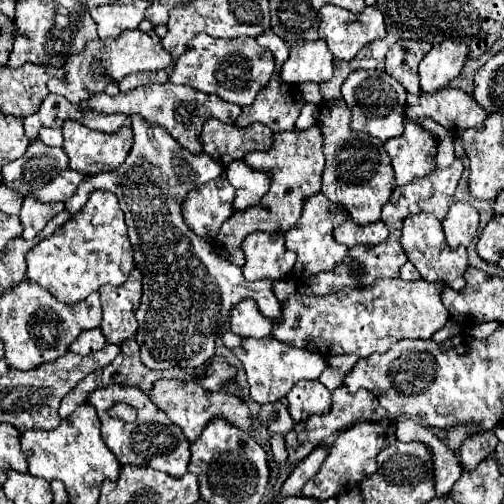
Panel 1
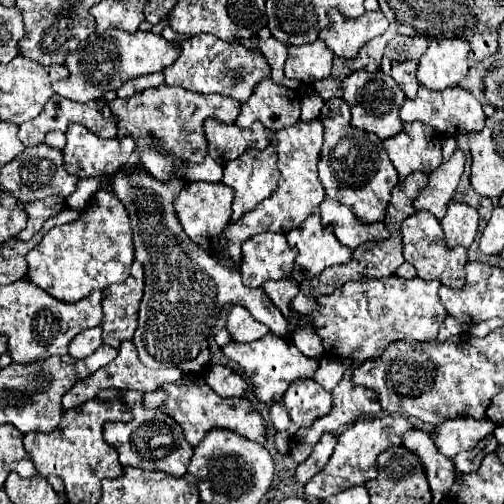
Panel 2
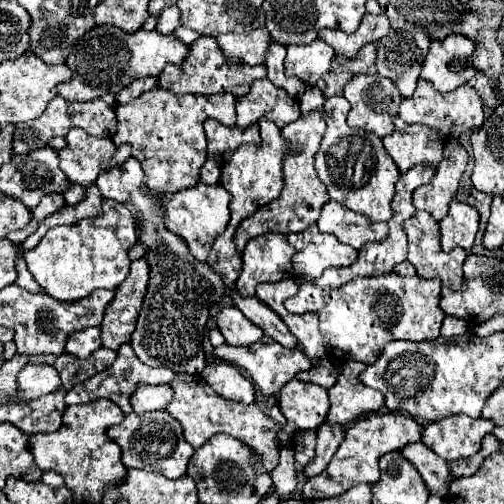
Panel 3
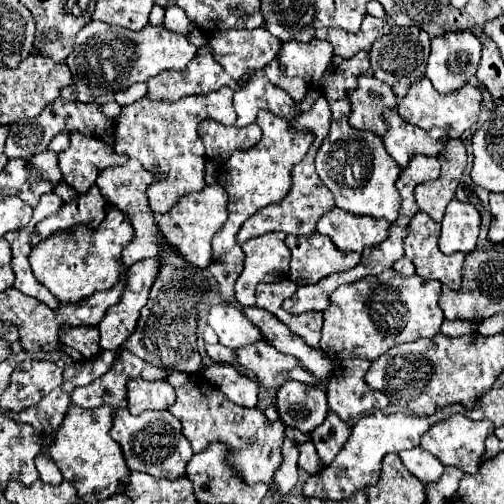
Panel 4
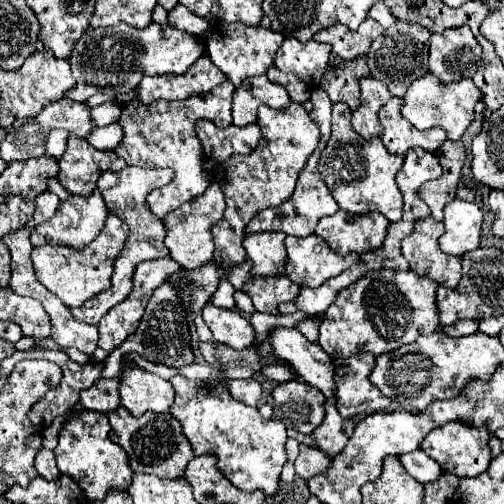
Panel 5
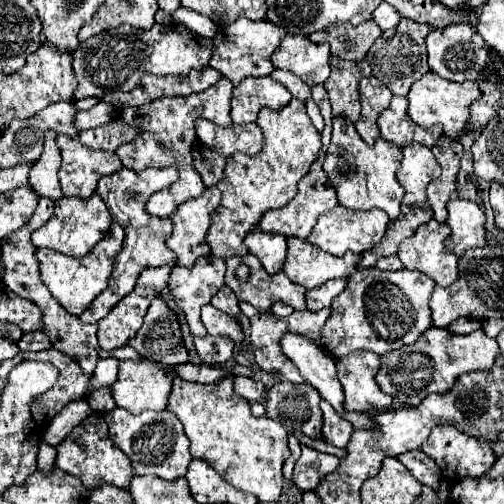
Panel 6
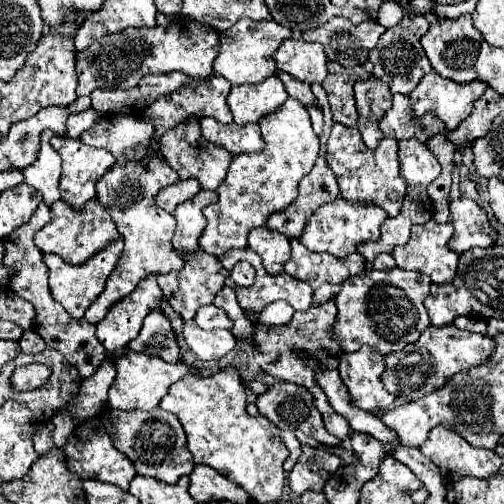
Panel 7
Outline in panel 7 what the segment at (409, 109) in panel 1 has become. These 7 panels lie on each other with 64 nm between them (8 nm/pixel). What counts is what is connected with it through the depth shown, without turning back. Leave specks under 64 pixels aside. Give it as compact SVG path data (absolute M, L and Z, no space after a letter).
M436 72L426 74L420 84L410 94L416 114L434 110L438 118L444 120L446 130L456 130L462 120L472 114L474 102L488 90L488 84L474 80L468 84L458 84L442 78Z

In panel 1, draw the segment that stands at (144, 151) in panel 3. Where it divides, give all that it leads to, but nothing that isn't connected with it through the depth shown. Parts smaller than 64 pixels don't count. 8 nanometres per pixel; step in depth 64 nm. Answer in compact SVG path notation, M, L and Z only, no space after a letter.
M172 82L166 84L146 84L136 88L134 92L128 94L118 94L118 96L108 96L108 94L96 94L90 100L82 102L82 108L94 108L94 110L102 110L106 114L124 114L124 116L132 116L138 114L142 116L148 124L152 126L162 126L168 130L168 134L186 150L190 150L192 154L200 154L202 146L200 146L200 130L202 124L208 118L218 118L224 124L234 124L236 122L236 104L224 102L220 100L220 96L216 94L204 94L198 90L192 90L190 86L176 86Z

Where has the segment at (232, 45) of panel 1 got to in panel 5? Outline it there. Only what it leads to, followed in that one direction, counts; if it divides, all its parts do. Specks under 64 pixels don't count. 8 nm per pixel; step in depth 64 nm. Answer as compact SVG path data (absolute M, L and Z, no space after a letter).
M202 56L186 74L164 74L164 76L144 76L136 86L136 98L140 104L150 104L154 100L184 100L194 94L204 94L214 86L222 84L226 76Z

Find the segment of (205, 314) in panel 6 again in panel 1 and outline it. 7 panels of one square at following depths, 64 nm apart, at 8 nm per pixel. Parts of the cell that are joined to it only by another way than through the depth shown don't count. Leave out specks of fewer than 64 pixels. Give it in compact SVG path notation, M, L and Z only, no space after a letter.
M242 300L230 312L230 330L242 338L264 338L270 334L272 324L258 312L252 300Z

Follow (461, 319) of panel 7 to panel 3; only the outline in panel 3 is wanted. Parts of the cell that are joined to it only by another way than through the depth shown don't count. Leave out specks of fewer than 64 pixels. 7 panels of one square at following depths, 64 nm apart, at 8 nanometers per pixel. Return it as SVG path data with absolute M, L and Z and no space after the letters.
M448 316L448 318L444 318L444 322L442 322L442 332L440 332L440 336L442 336L442 338L452 338L452 336L460 336L460 334L464 334L466 330L468 330L466 320Z

